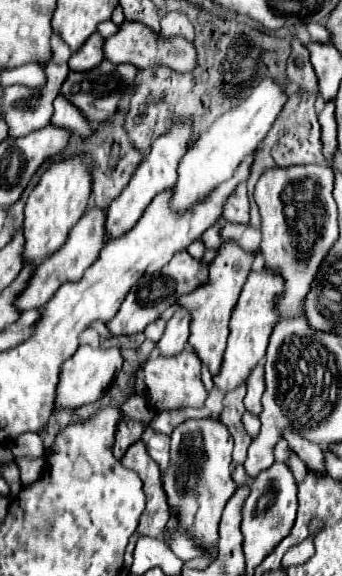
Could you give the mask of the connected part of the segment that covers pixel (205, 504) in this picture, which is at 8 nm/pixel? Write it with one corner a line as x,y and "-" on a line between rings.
200,418
186,420
172,432
172,470
162,478
168,504
180,514
184,528
192,538
216,558
218,522
228,498
236,492
230,472
232,462
232,434
220,420

